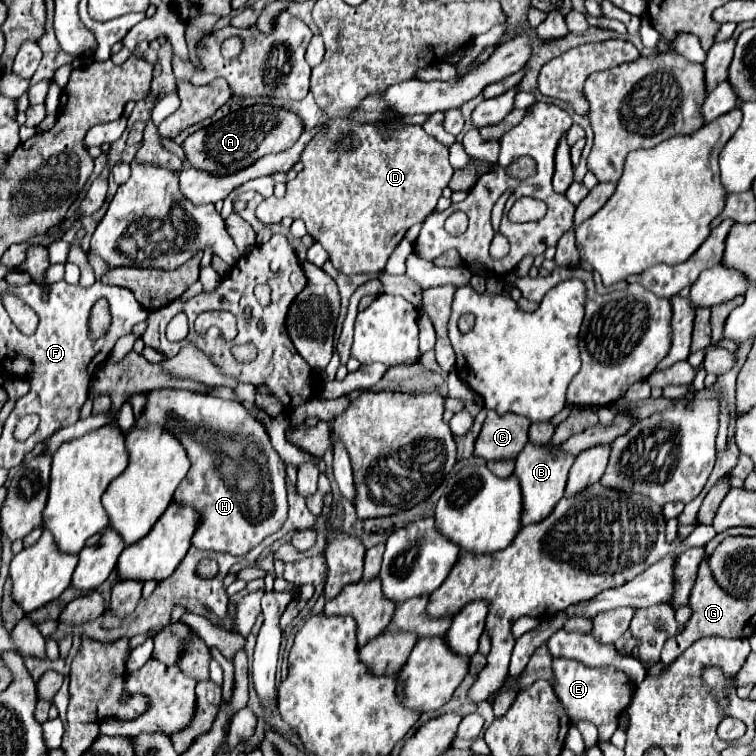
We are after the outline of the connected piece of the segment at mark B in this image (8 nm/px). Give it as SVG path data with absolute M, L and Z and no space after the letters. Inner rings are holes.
M526 445L522 449L522 453L516 457L514 473L520 477L520 489L524 489L524 525L538 523L544 517L548 517L548 513L552 513L556 501L560 501L560 497L564 495L564 487L572 463L574 463L572 455L552 453L548 445L544 447Z

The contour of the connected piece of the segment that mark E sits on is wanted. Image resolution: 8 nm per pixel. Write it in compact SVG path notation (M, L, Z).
M554 659L554 691L570 721L590 721L598 729L598 741L610 741L618 727L618 717L632 699L634 683L618 669L612 667L586 667L568 659Z

